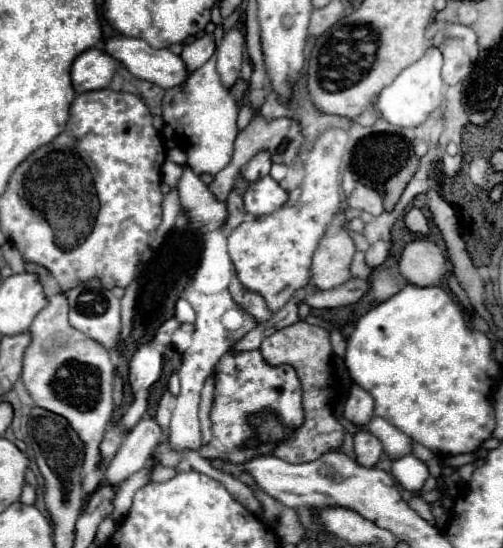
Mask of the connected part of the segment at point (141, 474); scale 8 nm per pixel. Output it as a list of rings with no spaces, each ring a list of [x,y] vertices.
[[[142,468],[142,470],[138,470],[136,474],[132,474],[128,480],[124,480],[124,484],[120,484],[120,488],[118,488],[116,494],[114,494],[114,500],[112,500],[114,510],[112,510],[112,514],[110,514],[110,518],[112,518],[116,524],[122,522],[124,516],[128,514],[128,510],[130,510],[130,506],[132,506],[132,496],[134,496],[134,492],[136,492],[138,488],[142,488],[144,484],[148,484],[148,482],[150,482],[148,470]]]

